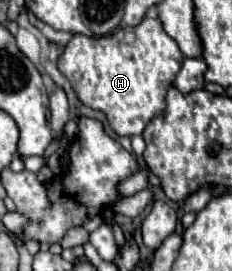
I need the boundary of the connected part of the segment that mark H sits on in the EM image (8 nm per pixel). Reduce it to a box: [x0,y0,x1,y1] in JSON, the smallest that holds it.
[59,17,183,137]

